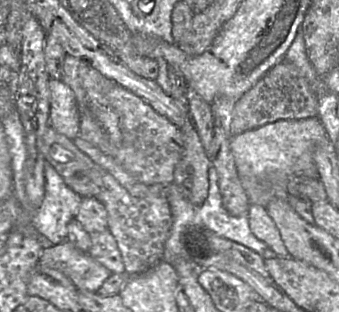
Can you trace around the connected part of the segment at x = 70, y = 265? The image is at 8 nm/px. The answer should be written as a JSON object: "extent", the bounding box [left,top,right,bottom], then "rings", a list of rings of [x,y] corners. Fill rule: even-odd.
{"extent":[38,240,112,292],"rings":[[[68,240],[44,248],[38,266],[56,269],[68,277],[77,290],[90,292],[96,292],[112,274],[89,253],[80,251]]]}

